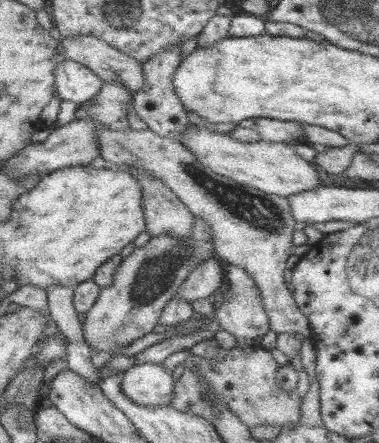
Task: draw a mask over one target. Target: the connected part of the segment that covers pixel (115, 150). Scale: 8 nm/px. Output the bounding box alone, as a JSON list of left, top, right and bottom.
[95,127,312,338]

